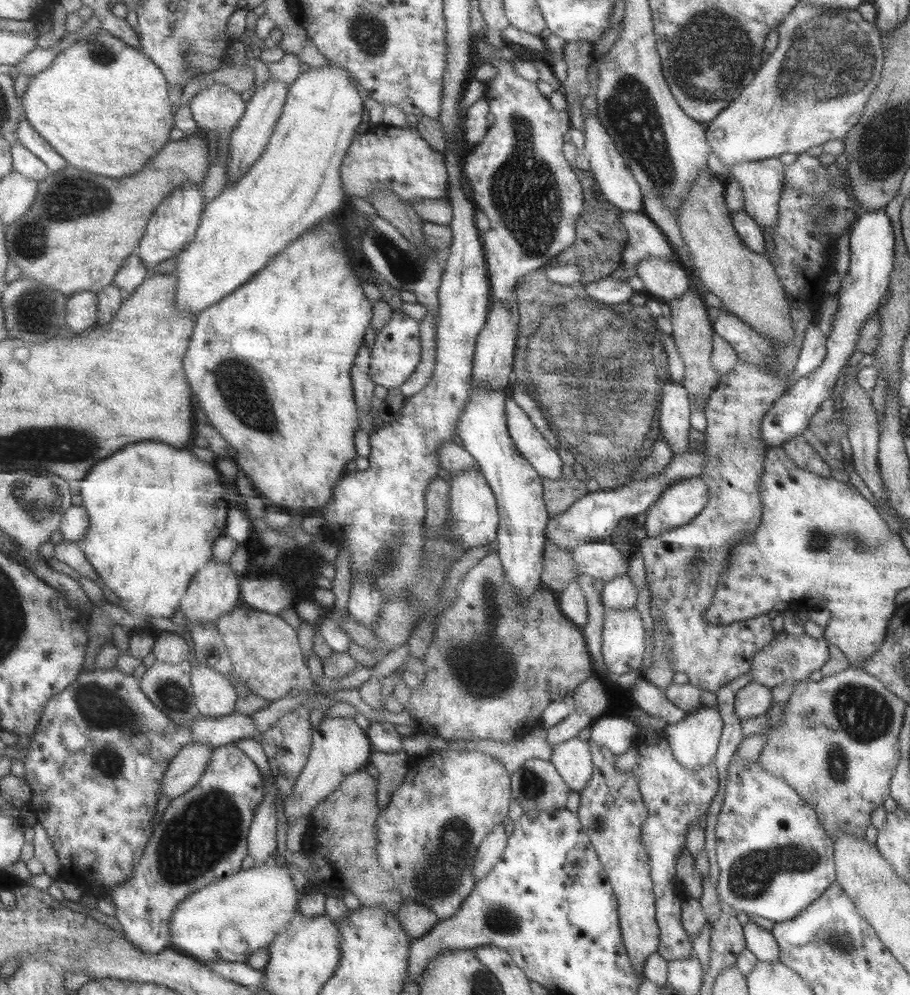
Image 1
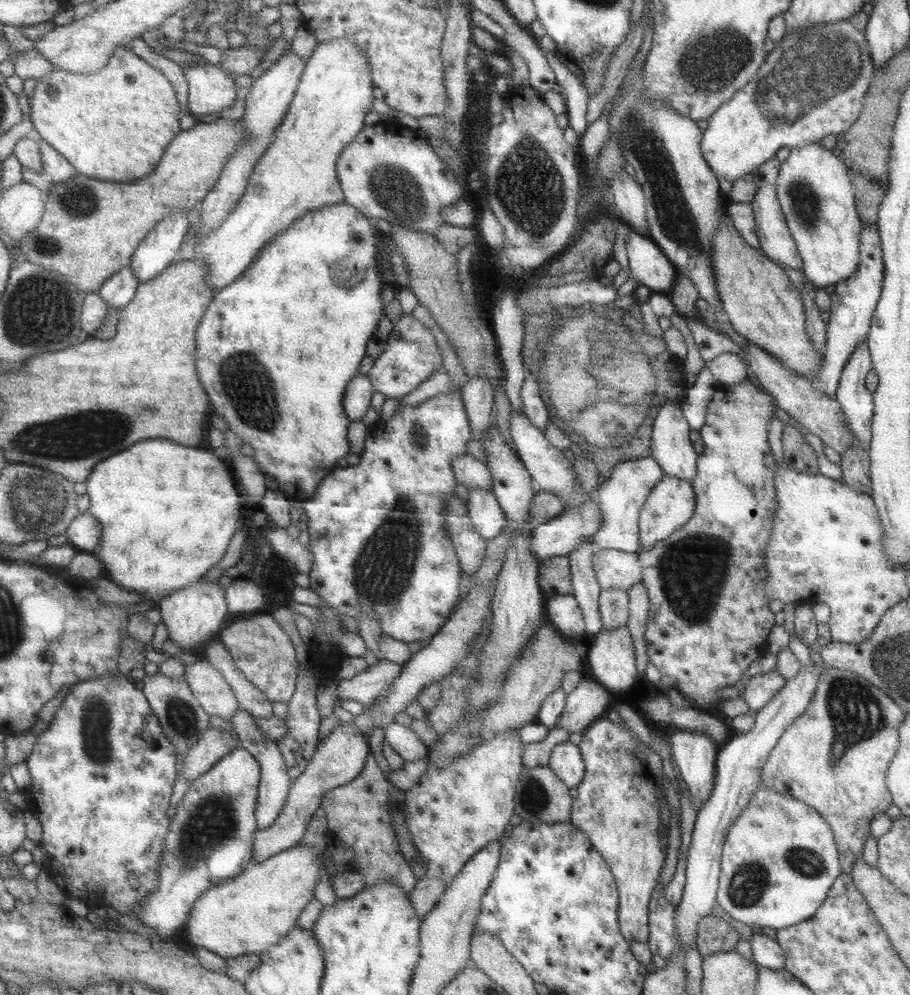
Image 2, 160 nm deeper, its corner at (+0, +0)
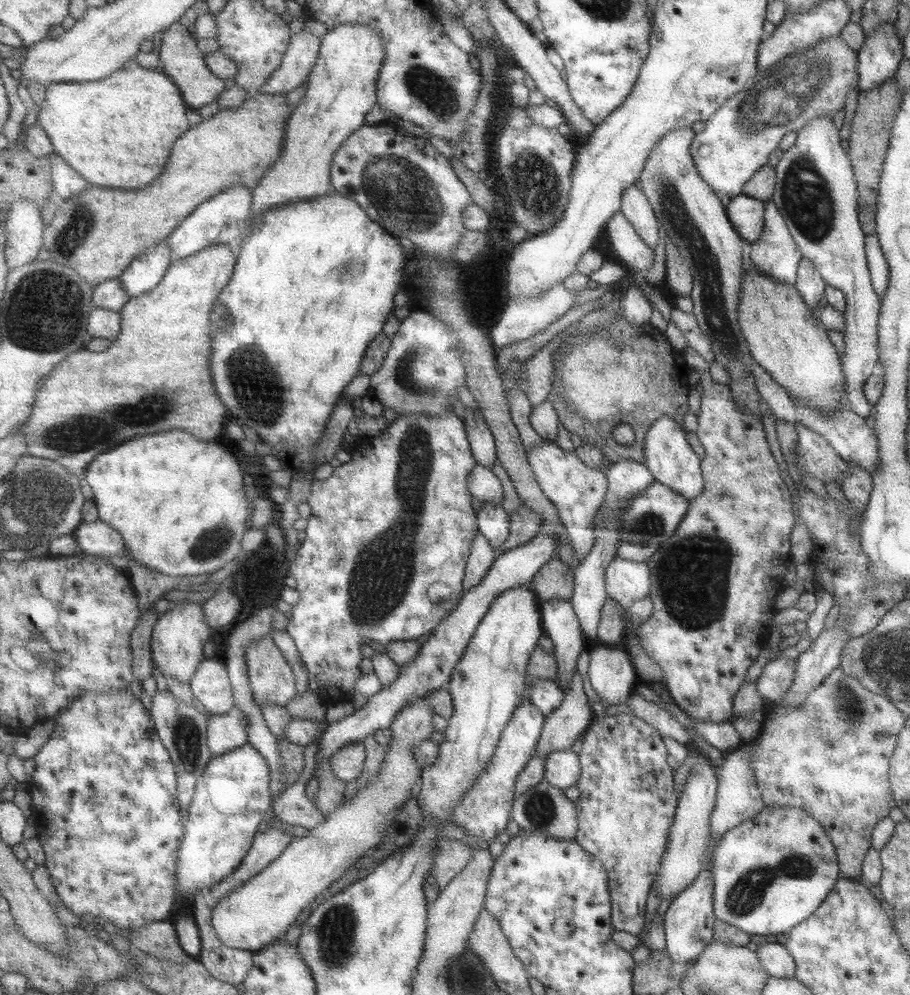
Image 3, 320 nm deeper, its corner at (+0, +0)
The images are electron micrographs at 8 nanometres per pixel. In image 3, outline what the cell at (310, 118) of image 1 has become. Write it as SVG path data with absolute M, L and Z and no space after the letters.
M350 23L348 25L338 25L336 28L331 28L321 39L321 54L317 58L316 66L313 68L313 73L309 75L308 82L306 82L306 93L304 99L301 101L300 106L295 110L292 120L289 122L289 130L286 131L286 143L285 149L280 157L280 160L275 164L272 170L266 173L266 176L262 179L261 185L258 188L254 188L254 205L253 213L249 218L249 230L247 234L253 229L253 222L258 215L262 213L270 212L270 210L278 210L280 206L290 206L296 204L296 202L306 202L310 200L310 197L322 197L328 196L335 190L331 179L331 170L333 164L333 158L340 146L344 145L349 138L357 132L364 125L364 116L368 114L368 111L372 110L377 105L377 84L378 76L380 75L380 68L384 63L384 57L386 56L385 46L383 45L383 38L378 31L371 29L370 25L362 23Z

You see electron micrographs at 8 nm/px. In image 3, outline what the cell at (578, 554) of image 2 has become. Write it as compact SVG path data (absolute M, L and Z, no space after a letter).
M545 441L542 444L539 444L538 446L535 446L532 450L526 450L527 452L527 459L529 460L529 463L531 464L531 468L534 469L535 472L535 477L538 479L539 485L541 486L541 489L544 491L544 494L557 506L560 518L562 519L563 525L565 526L565 529L567 530L567 534L569 535L570 539L570 544L572 547L574 547L574 551L572 551L572 554L574 554L574 565L572 565L572 569L575 568L575 566L578 566L586 558L586 556L589 555L589 553L592 551L592 547L594 547L596 537L595 537L595 528L594 528L594 517L595 514L600 510L606 493L608 492L608 479L607 479L607 474L603 474L600 469L597 468L592 468L592 467L587 467L586 464L578 458L578 455L573 451L565 451L561 447L558 447L556 445L556 442L548 442Z

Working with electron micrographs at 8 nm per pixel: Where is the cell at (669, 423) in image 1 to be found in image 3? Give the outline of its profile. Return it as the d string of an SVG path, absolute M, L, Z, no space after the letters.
M663 416L654 421L645 435L645 465L653 474L656 482L669 486L686 500L694 500L705 487L701 460L686 441L686 430L673 418Z

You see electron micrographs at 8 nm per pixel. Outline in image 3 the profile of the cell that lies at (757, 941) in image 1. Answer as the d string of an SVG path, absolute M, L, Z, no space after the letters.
M766 942L758 946L756 954L762 966L772 978L792 978L796 974L796 963L783 942Z

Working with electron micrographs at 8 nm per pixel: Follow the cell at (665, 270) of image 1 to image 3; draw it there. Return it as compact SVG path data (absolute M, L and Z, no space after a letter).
M618 212L610 217L604 234L609 240L610 248L618 256L618 261L640 270L643 276L647 275L653 265L654 250L640 238L624 213Z

